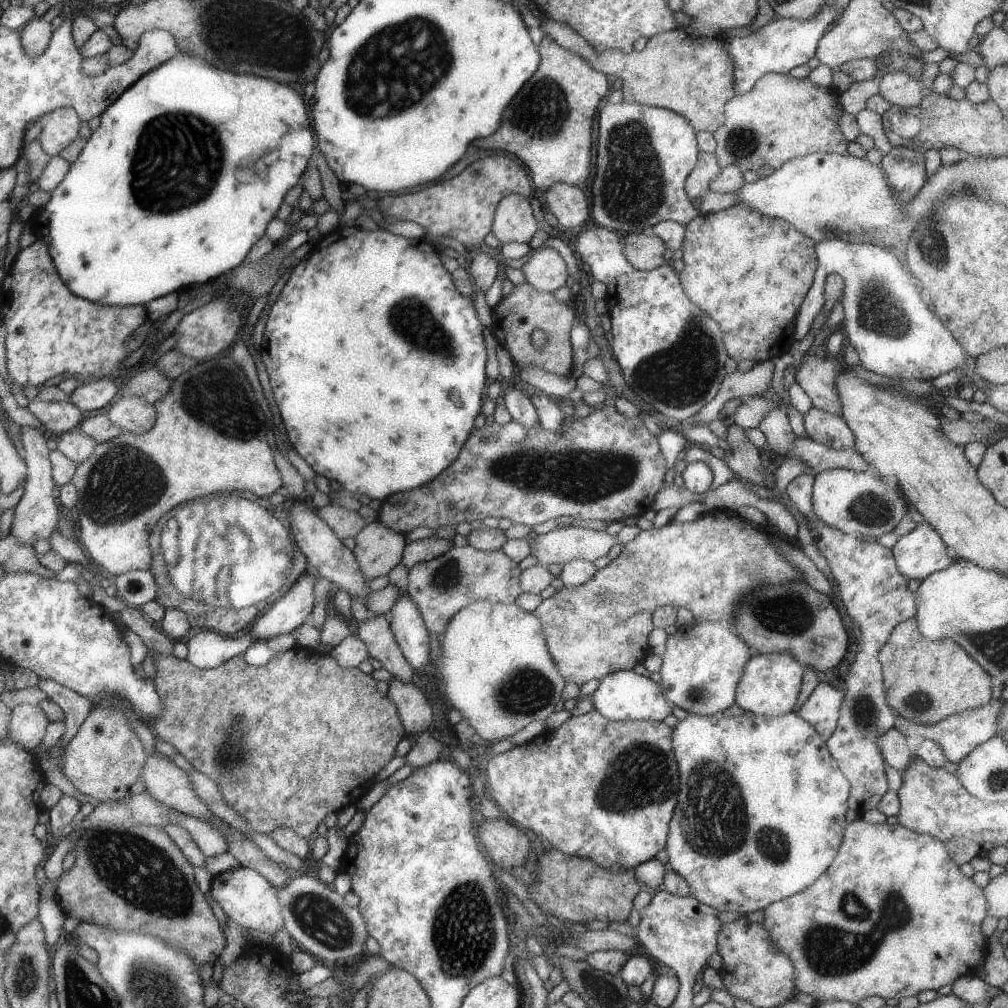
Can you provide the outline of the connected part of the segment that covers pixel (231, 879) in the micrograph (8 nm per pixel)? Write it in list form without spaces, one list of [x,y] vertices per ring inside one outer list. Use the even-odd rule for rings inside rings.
[[[238,866],[236,869],[217,875],[213,878],[210,894],[228,915],[228,919],[248,931],[264,932],[274,937],[276,932],[284,926],[276,887],[255,869]]]

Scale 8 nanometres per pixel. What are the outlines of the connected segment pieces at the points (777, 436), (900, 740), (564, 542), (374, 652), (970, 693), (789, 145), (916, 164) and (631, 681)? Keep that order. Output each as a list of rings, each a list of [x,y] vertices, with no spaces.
[[[780,407],[772,408],[760,423],[760,430],[766,436],[765,448],[774,450],[780,456],[786,456],[792,450],[796,435],[788,423],[788,414]]]
[[[896,727],[890,728],[886,734],[882,734],[878,740],[876,740],[876,746],[880,748],[880,754],[884,758],[887,766],[892,766],[896,770],[904,771],[914,755],[910,753],[908,748],[907,736],[904,736],[900,730]]]
[[[563,522],[552,531],[546,534],[539,534],[536,538],[530,538],[532,552],[538,560],[538,565],[545,567],[550,564],[566,564],[572,560],[584,559],[593,562],[596,559],[607,555],[614,546],[624,546],[632,542],[641,529],[636,525],[624,525],[622,530],[616,535],[610,535],[606,531],[596,531],[594,529],[576,527]]]
[[[384,614],[370,615],[364,622],[354,623],[354,628],[357,637],[368,646],[370,657],[380,660],[382,666],[392,674],[393,678],[412,683],[413,668],[400,650],[395,634],[390,628],[389,619]]]
[[[915,617],[904,620],[894,627],[893,634],[881,648],[880,661],[884,670],[885,691],[889,705],[897,715],[916,722],[918,726],[932,726],[948,719],[949,716],[974,710],[991,702],[995,681],[986,669],[978,664],[978,661],[975,661],[957,641],[948,638],[928,640],[917,627]]]
[[[766,73],[757,80],[752,91],[737,94],[729,100],[728,106],[725,107],[725,123],[713,134],[717,142],[714,153],[721,168],[736,164],[742,172],[749,170],[757,172],[764,166],[777,169],[789,160],[818,151],[846,155],[846,140],[842,136],[839,125],[839,118],[844,111],[838,97],[830,92],[830,87],[818,86],[808,77],[800,79],[789,73]]]
[[[893,147],[881,160],[880,166],[902,204],[908,204],[908,200],[916,196],[926,179],[924,159],[924,154],[918,150]]]
[[[634,671],[610,672],[602,680],[598,688],[590,695],[593,708],[602,716],[616,722],[632,720],[663,721],[671,714],[666,706],[666,696],[660,692],[660,686],[650,678]]]

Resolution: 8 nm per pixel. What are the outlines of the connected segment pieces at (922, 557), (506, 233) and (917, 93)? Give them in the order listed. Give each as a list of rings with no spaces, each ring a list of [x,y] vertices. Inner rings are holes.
[[[928,521],[899,537],[892,549],[898,568],[908,580],[923,581],[955,561],[948,545]]]
[[[513,194],[501,200],[493,219],[492,231],[502,244],[512,241],[529,243],[536,230],[536,218],[527,198]]]
[[[887,72],[882,75],[879,84],[879,94],[893,105],[902,108],[917,107],[924,96],[922,96],[921,82],[914,80],[905,72]]]

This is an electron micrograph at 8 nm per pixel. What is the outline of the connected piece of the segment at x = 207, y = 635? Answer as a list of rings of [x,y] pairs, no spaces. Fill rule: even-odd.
[[[196,630],[186,639],[186,660],[195,668],[212,669],[238,654],[243,654],[254,642],[258,641],[249,633],[243,633],[242,637],[230,637],[215,631]]]

